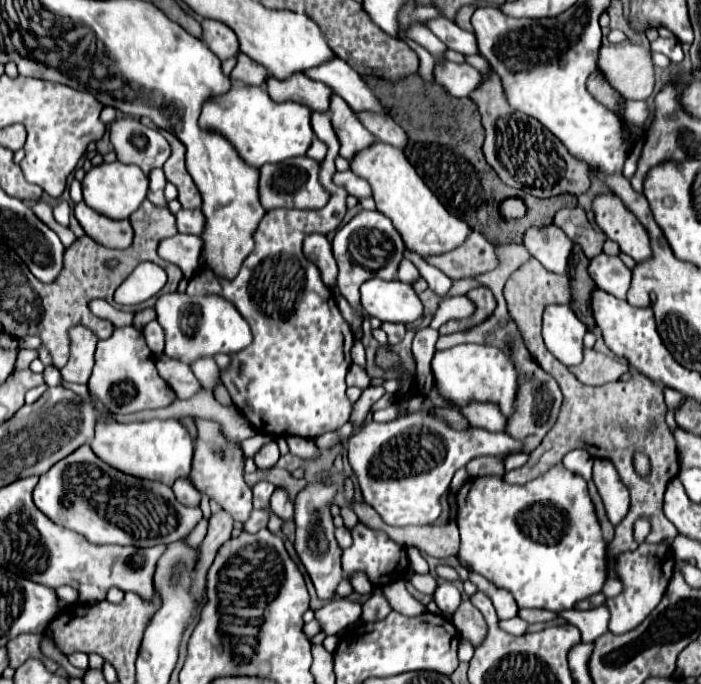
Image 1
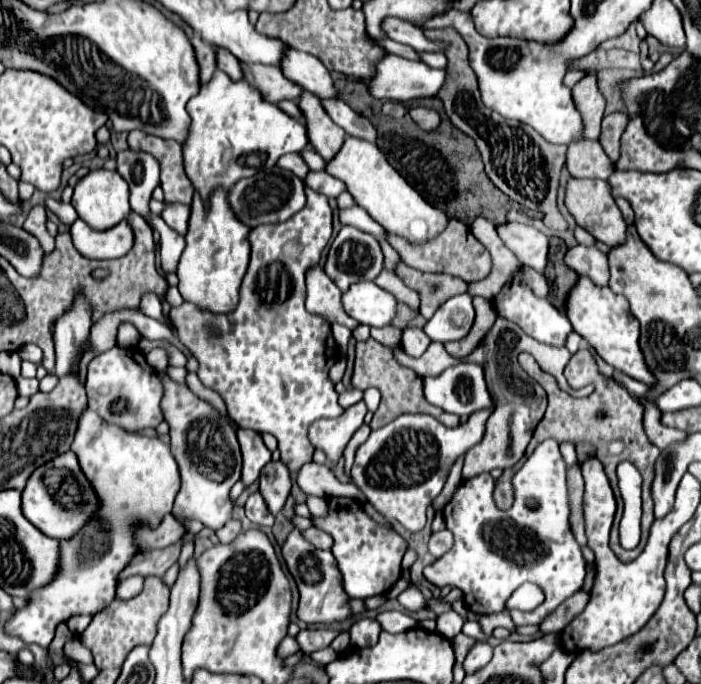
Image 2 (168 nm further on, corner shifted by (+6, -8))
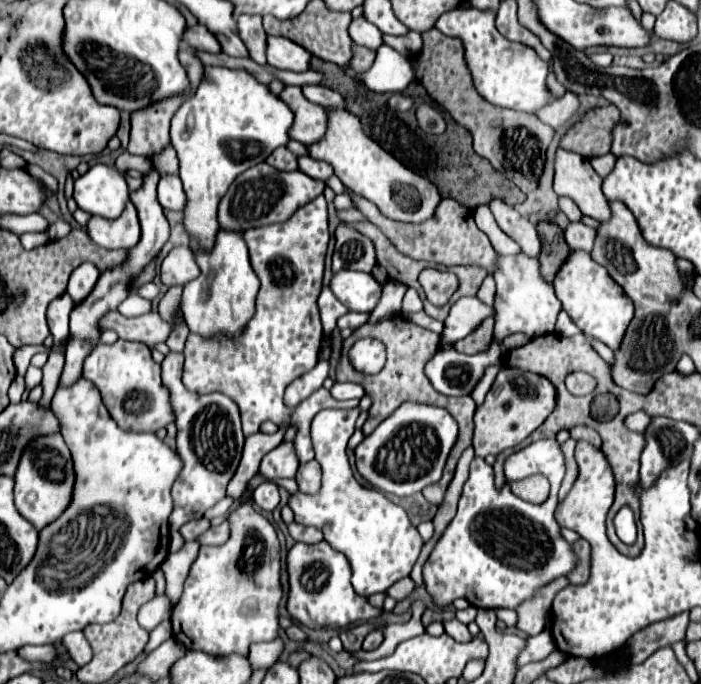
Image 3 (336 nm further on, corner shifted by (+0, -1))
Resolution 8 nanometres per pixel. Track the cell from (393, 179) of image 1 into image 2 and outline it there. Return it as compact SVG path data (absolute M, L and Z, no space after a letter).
M346 136L344 146L338 150L336 158L326 162L326 172L346 184L358 206L362 206L386 232L404 236L414 244L422 244L442 232L448 218L442 210L430 206L384 158L376 144L364 142L362 138Z

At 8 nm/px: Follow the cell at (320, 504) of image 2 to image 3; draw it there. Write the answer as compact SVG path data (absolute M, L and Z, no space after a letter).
M312 459L310 463L300 465L296 481L298 481L298 487L300 487L302 493L316 495L320 491L320 479L322 479L320 477L320 463L316 459Z

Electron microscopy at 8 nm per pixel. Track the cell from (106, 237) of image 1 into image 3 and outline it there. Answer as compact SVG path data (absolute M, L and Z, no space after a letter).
M128 203L124 215L114 221L102 217L90 217L90 221L86 223L86 233L98 247L132 249L140 241L140 223L136 207Z

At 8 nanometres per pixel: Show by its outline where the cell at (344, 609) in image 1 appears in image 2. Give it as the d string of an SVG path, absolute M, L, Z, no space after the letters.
M318 628L318 630L300 630L296 634L296 642L300 646L302 652L312 654L316 650L322 650L326 646L330 646L330 642L336 638L338 632L334 632L332 628Z

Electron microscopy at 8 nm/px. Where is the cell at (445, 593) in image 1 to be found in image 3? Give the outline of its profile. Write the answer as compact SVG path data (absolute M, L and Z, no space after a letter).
M458 619L444 621L444 629L446 629L446 633L448 633L450 637L454 637L456 641L462 641L462 643L466 643L466 641L470 641L470 639L472 639L472 635L470 635L468 627L466 627L464 623L460 623Z

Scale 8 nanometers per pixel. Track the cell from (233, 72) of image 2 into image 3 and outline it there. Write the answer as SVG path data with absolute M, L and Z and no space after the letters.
M196 25L196 27L188 27L184 33L184 41L186 43L194 43L194 47L198 47L200 51L208 51L208 53L222 53L222 45L216 39L216 35L212 35L204 25Z

